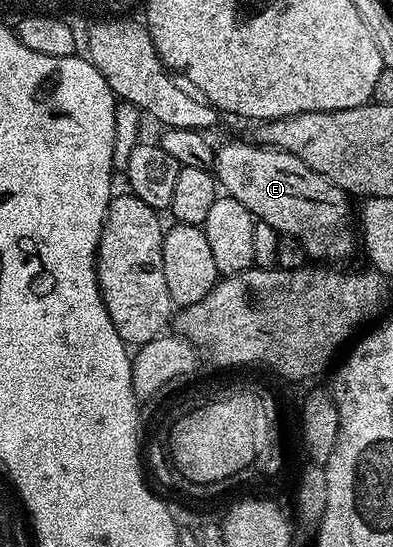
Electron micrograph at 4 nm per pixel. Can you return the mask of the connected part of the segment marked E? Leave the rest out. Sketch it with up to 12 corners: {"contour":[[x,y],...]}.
{"contour":[[266,142],[213,152],[218,187],[308,257],[355,252],[348,193]]}

